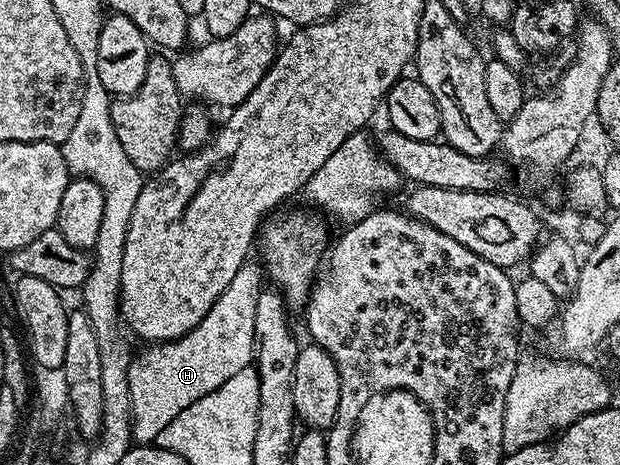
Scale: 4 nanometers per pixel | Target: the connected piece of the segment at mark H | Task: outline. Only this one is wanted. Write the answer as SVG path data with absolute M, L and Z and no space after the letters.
M247 260L232 278L228 290L220 294L208 314L201 319L185 336L175 341L161 341L147 345L146 350L138 353L129 364L129 389L132 397L133 436L137 443L153 443L172 422L177 414L186 410L192 402L206 397L219 389L240 370L253 363L256 302L264 284L264 270L259 263Z

